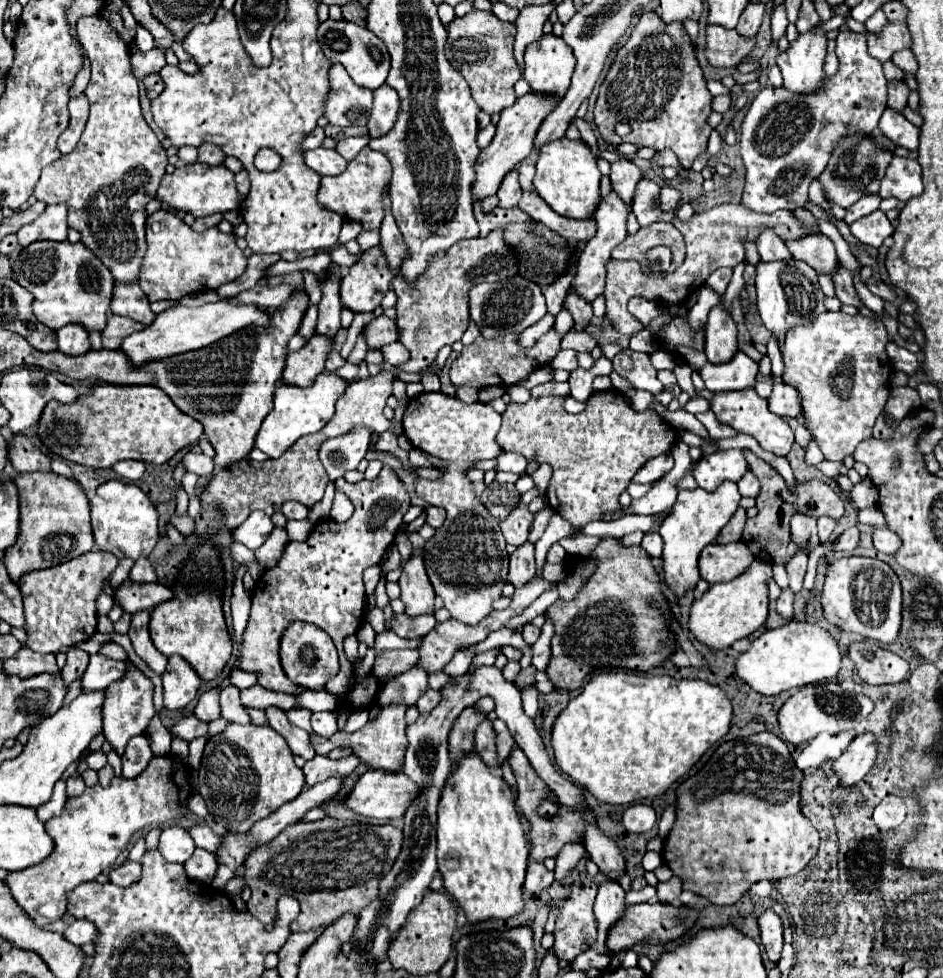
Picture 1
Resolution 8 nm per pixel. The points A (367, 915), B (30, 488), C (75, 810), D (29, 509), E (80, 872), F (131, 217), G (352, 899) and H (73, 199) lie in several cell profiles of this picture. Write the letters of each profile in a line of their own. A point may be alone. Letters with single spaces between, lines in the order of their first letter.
A
B D
C E
F H
G

